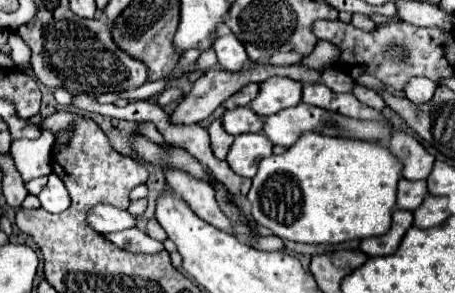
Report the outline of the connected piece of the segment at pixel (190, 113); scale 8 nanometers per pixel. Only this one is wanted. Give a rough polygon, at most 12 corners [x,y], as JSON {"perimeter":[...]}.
{"perimeter":[[246,63],[240,73],[210,69],[170,115],[170,123],[206,119],[248,83],[280,75],[318,81],[304,65]]}

